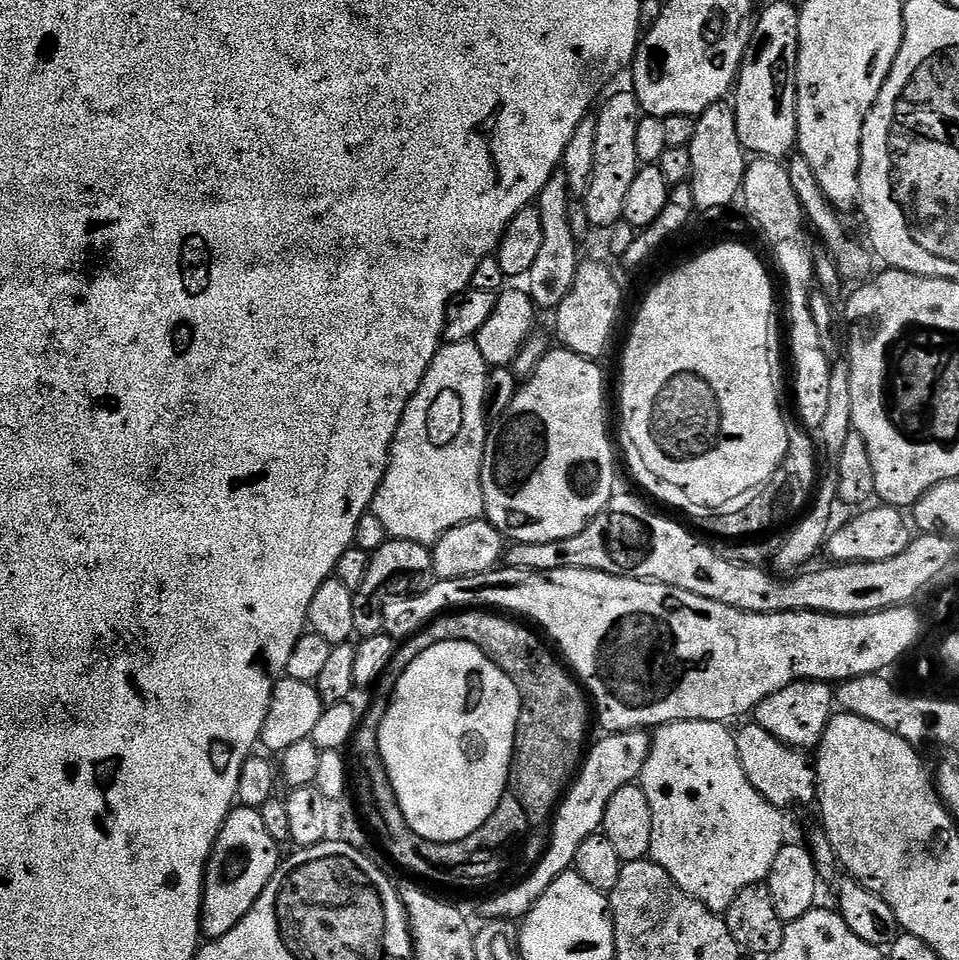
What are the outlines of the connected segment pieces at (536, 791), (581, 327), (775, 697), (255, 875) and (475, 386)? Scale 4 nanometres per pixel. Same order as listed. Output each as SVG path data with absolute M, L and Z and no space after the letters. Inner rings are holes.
M472 610L461 616L464 617L460 620L460 628L458 624L459 639L469 640L474 646L481 648L508 675L510 682L514 682L514 686L518 686L520 717L516 727L516 741L512 755L510 792L511 795L518 798L518 802L522 802L522 810L526 810L529 818L533 821L544 819L547 821L555 813L574 779L576 772L573 765L580 765L575 761L576 752L586 752L586 745L581 742L580 738L587 735L589 731L589 699L581 685L574 679L573 673L559 659L556 661L552 657L553 649L551 647L544 648L543 642L531 632L531 630L533 631L531 627L523 628L522 625L515 624L515 622L520 622L507 615L489 614L484 610Z
M581 259L570 294L555 309L556 336L559 343L569 352L584 356L588 360L599 361L600 355L608 348L612 340L612 327L620 316L620 303L624 300L624 292L616 281L616 276L604 264L596 260Z
M795 680L770 694L756 707L755 723L784 744L797 750L815 750L834 715L834 688L822 680ZM833 708L833 709L832 709Z
M233 807L212 847L208 869L204 872L204 901L200 904L200 930L208 940L222 938L258 902L262 890L270 882L282 859L281 849L262 823L262 814L255 808Z
M472 340L444 344L430 362L416 393L408 399L398 430L392 439L388 468L372 499L371 512L378 514L393 540L409 540L429 546L442 534L460 524L484 516L484 491L480 475L484 461L484 444L489 425L484 415L486 382L490 365L482 358L482 350Z

